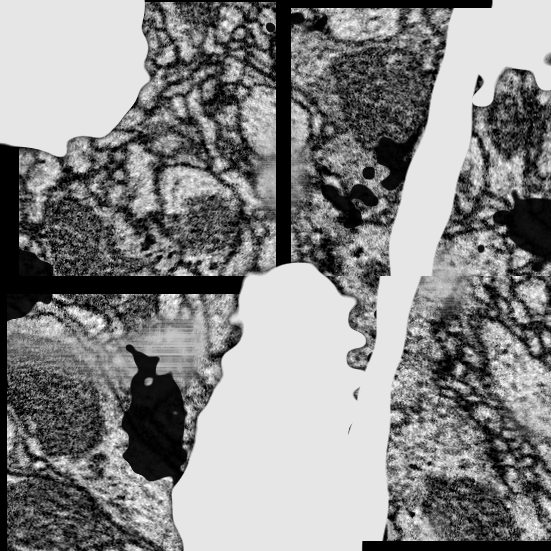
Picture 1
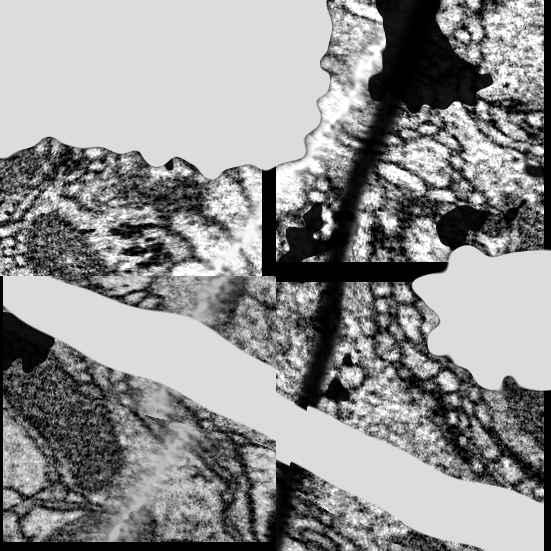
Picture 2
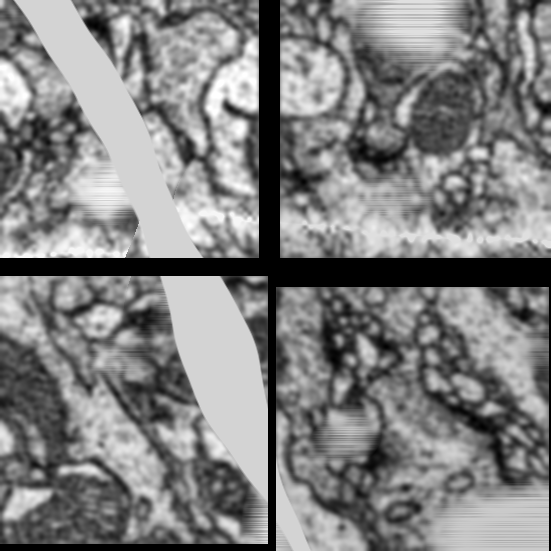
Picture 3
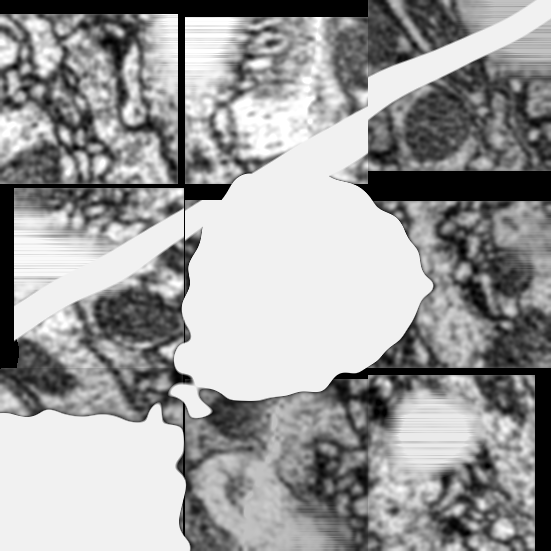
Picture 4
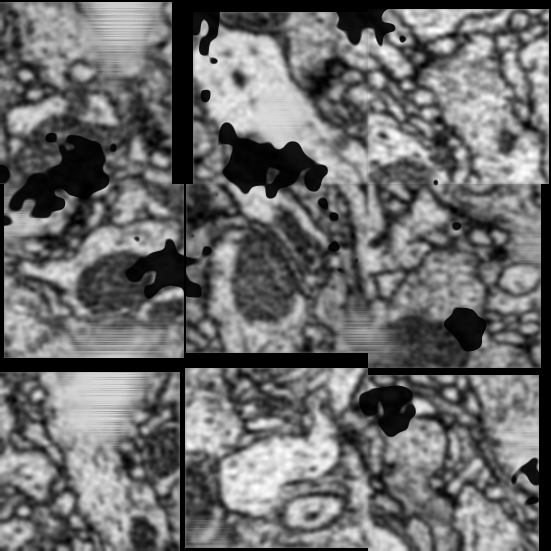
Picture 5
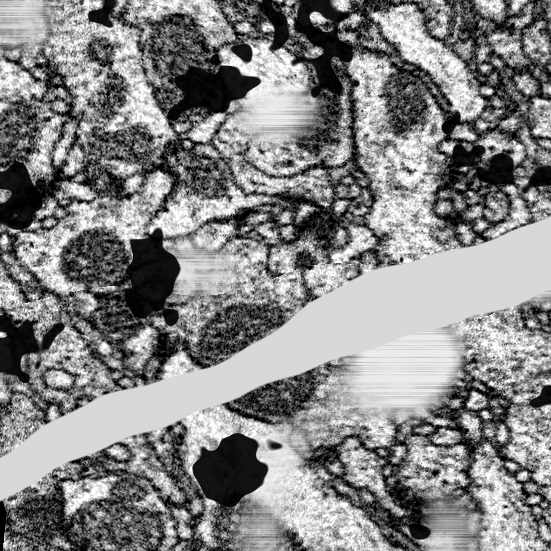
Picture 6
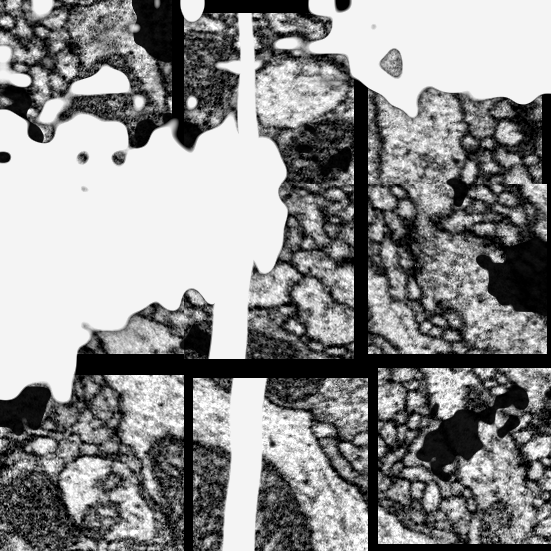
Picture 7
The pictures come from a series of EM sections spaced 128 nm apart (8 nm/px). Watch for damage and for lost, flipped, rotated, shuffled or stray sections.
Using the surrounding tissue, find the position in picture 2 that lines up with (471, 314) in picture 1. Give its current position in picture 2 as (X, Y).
(412, 237)

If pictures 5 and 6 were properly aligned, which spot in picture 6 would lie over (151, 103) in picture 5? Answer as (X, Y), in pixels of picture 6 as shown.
(179, 522)

